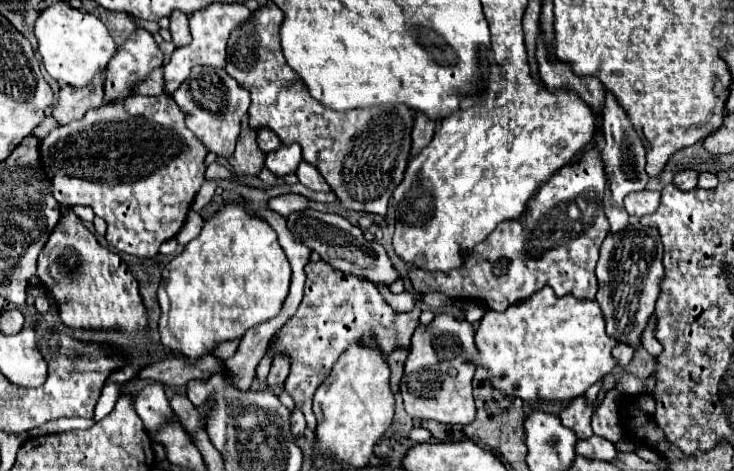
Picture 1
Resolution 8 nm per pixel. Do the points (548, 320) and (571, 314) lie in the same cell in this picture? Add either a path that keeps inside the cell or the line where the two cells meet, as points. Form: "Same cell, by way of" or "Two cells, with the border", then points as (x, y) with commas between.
Same cell, by way of (560, 314)

